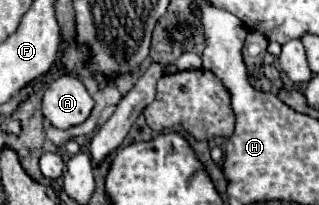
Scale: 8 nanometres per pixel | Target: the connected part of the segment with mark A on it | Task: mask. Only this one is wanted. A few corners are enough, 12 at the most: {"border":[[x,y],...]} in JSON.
{"border":[[72,74],[56,78],[42,114],[56,128],[82,124],[94,100]]}

